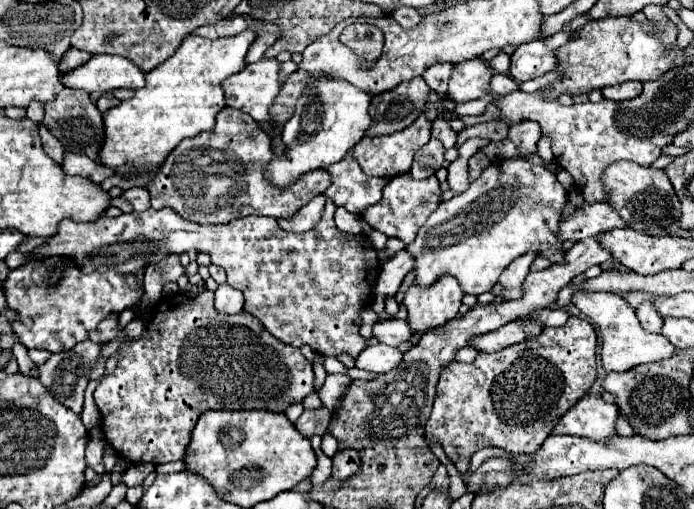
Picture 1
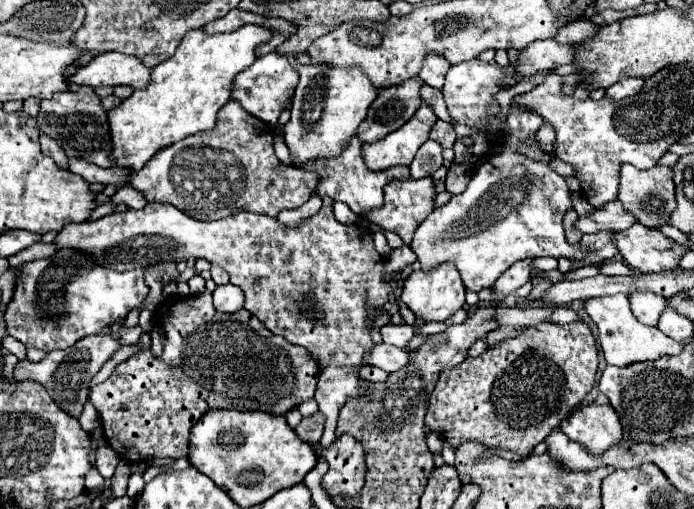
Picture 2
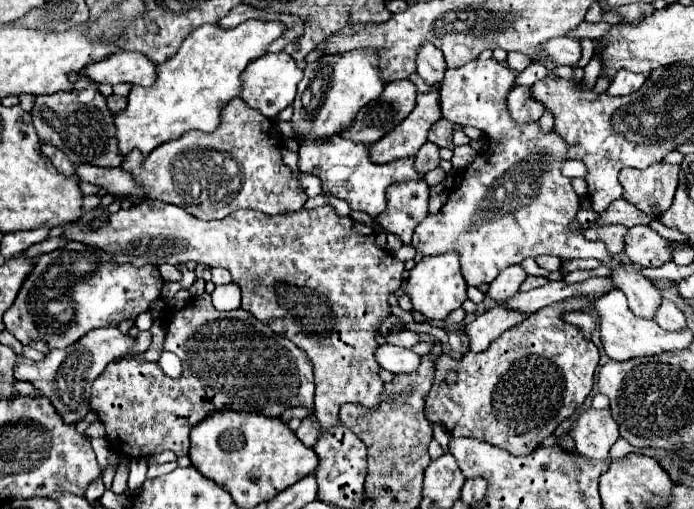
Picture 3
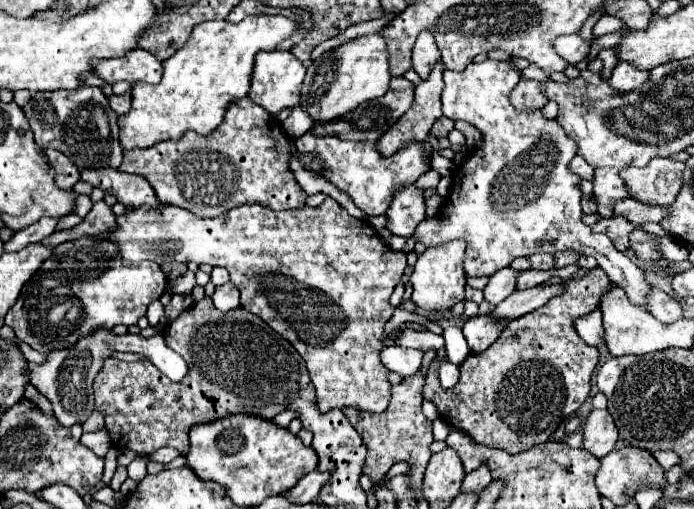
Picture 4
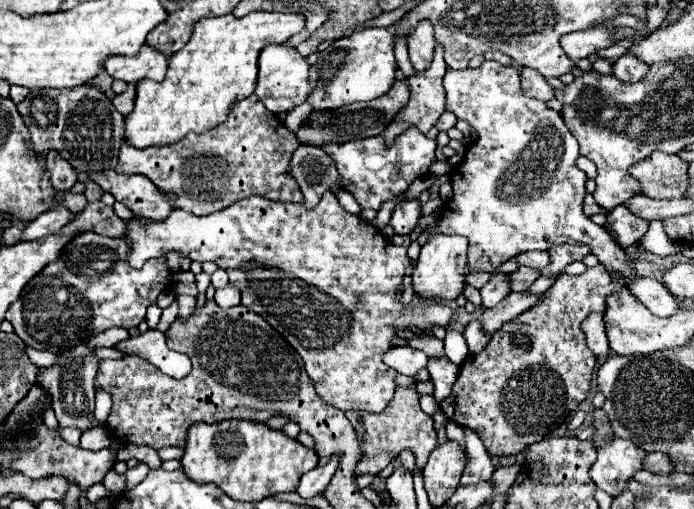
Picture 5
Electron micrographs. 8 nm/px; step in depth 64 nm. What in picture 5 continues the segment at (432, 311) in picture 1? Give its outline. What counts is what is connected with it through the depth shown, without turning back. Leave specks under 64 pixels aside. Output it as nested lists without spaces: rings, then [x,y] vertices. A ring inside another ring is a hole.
[[[434,234],[420,250],[420,258],[412,272],[414,292],[424,298],[448,298],[454,300],[464,288],[464,264],[466,264],[468,240],[464,236]]]

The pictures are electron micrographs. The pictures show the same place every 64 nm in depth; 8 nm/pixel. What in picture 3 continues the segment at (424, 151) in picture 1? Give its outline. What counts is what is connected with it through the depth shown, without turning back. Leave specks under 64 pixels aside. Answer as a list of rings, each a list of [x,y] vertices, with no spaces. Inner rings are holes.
[[[426,142],[420,150],[418,150],[418,154],[416,154],[416,170],[418,172],[428,172],[428,170],[434,170],[436,166],[438,166],[438,162],[440,162],[440,156],[438,156],[438,146],[436,144],[432,144],[432,142]]]

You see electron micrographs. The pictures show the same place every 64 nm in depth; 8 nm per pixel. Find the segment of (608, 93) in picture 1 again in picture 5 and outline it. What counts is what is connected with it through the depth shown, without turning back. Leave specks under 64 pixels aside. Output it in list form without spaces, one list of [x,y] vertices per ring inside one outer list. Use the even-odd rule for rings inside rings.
[[[626,52],[614,62],[614,76],[624,82],[636,82],[644,78],[648,72],[648,64],[644,64],[636,54]]]

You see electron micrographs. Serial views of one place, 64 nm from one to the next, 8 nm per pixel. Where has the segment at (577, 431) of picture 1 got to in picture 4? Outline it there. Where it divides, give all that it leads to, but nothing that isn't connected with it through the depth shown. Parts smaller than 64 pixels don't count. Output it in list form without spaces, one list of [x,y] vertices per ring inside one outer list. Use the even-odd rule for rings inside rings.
[[[592,410],[582,426],[584,442],[582,448],[592,452],[596,458],[606,456],[618,442],[618,432],[608,410]]]

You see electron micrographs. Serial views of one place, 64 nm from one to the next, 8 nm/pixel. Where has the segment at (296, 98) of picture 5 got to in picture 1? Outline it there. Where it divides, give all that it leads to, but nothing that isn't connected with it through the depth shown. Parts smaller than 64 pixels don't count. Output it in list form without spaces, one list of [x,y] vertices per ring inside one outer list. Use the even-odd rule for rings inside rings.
[[[262,58],[224,80],[226,106],[238,108],[258,122],[274,124],[270,108],[280,94],[282,84],[280,62],[276,58]]]

